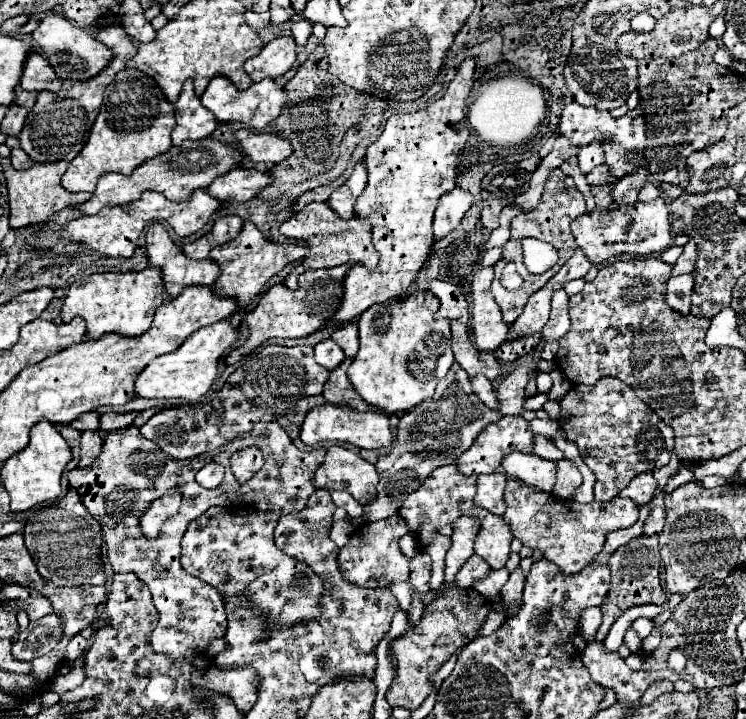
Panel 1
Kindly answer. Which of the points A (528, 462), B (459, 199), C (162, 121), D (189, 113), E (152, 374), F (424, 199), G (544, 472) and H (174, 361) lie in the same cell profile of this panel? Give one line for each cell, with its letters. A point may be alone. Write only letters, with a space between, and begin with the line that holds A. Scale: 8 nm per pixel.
A G
B
C
D
E H
F

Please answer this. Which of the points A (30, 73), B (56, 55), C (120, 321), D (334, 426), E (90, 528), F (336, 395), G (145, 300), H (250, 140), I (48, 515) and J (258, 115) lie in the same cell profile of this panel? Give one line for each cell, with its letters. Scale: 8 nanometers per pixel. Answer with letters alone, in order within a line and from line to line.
A
B
C G
D
E I
F
H
J

